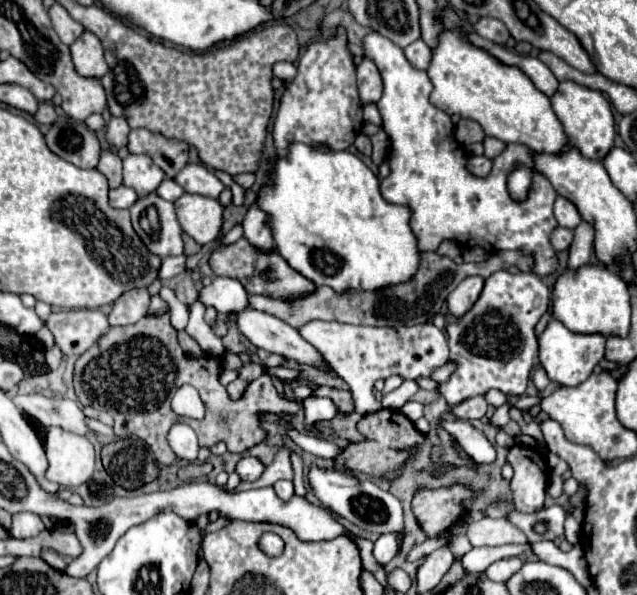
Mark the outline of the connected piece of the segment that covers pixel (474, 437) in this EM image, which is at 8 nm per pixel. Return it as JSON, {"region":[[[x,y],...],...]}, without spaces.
{"region":[[[441,418],[438,425],[457,438],[459,446],[473,458],[473,462],[477,462],[477,464],[495,462],[495,458],[497,458],[495,446],[485,438],[485,434],[481,430],[473,428],[469,422]]]}

